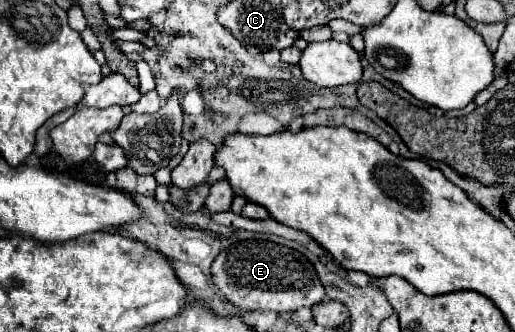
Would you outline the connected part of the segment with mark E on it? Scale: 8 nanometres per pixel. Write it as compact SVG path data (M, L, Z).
M240 240L226 246L210 270L216 288L242 310L272 310L280 314L302 306L310 308L324 300L324 286L306 256L268 240Z

